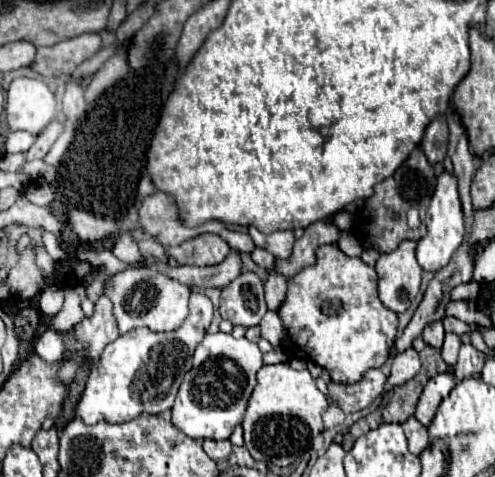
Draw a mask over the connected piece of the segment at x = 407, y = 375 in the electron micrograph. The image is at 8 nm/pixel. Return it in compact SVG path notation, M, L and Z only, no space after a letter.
M409 347L409 349L391 357L391 375L389 375L387 383L389 385L407 383L409 379L413 379L417 375L419 369L421 369L419 353L413 347Z

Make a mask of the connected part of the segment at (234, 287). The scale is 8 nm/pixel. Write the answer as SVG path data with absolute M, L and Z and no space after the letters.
M243 273L221 289L219 313L223 319L245 329L259 325L267 313L263 283L255 273Z

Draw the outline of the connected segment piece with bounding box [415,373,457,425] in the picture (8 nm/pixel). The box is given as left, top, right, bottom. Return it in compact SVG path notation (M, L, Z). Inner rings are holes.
M441 373L441 375L435 375L433 379L429 379L429 383L423 387L423 393L419 397L417 411L415 411L415 417L421 425L431 423L437 407L443 401L443 395L449 395L449 391L455 387L455 383L457 383L455 377L447 375L447 373Z

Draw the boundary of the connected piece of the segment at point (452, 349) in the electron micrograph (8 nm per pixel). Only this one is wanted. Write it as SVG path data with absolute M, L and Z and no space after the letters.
M447 333L445 343L443 343L443 351L441 351L442 358L453 365L457 360L460 347L461 341L459 341L459 337L455 333Z

